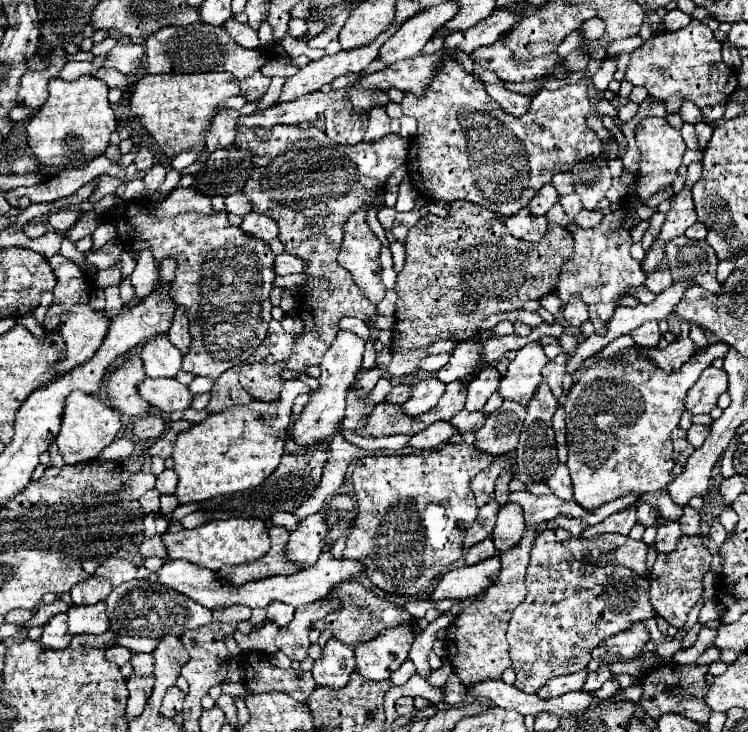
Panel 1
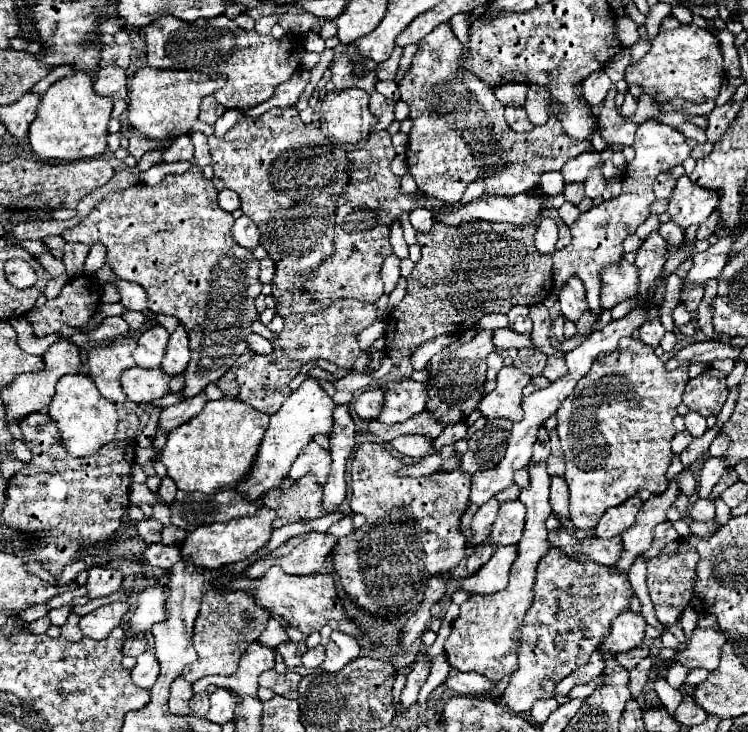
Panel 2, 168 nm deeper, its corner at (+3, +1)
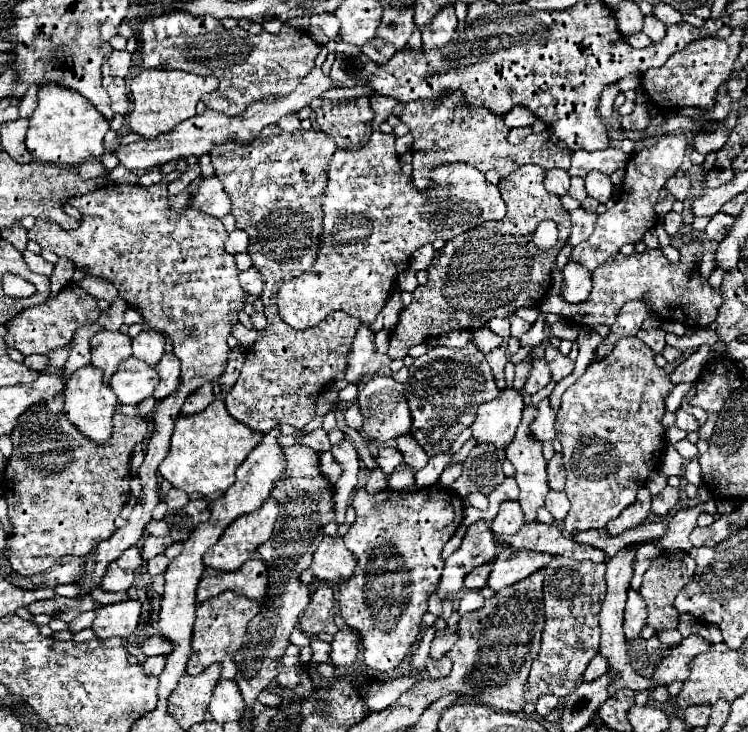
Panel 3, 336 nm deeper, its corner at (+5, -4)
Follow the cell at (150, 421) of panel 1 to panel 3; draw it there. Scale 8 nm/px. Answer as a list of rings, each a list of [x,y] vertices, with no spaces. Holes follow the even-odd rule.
[[[207,381],[207,383],[203,383],[195,393],[189,395],[189,399],[183,403],[181,413],[183,413],[183,415],[199,413],[199,411],[205,409],[211,401],[213,401],[213,383]]]

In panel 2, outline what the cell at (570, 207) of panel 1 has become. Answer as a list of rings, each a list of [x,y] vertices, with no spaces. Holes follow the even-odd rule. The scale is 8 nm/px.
[[[567,184],[565,186],[565,190],[563,190],[563,196],[565,196],[565,200],[567,202],[571,202],[571,204],[579,204],[581,200],[583,200],[583,184]]]

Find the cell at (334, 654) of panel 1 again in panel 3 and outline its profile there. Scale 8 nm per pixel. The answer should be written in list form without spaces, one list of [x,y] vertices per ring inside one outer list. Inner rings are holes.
[[[339,629],[335,633],[333,639],[333,651],[331,651],[331,659],[335,667],[349,667],[355,663],[357,653],[359,653],[359,641],[361,635],[355,629]]]

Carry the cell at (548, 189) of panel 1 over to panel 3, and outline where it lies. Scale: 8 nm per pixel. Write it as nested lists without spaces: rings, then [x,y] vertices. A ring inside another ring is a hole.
[[[551,169],[547,171],[547,177],[545,177],[545,189],[553,195],[567,195],[567,189],[569,189],[569,173],[563,171],[563,169]]]

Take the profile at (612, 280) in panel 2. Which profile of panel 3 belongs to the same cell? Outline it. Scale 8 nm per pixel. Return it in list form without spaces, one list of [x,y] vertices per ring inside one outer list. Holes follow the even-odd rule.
[[[691,239],[681,245],[679,263],[670,263],[661,249],[647,249],[645,253],[613,255],[605,265],[593,271],[593,291],[583,303],[567,303],[563,295],[547,295],[541,303],[543,313],[555,313],[579,327],[595,327],[599,323],[613,325],[619,309],[627,301],[646,299],[650,310],[661,319],[681,321],[687,329],[707,329],[723,303],[719,289],[713,289],[707,281],[701,281],[699,265],[705,253],[701,239]]]

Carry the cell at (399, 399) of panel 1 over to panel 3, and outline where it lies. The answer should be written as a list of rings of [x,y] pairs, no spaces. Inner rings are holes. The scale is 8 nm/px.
[[[351,405],[351,407],[345,411],[345,423],[347,423],[347,427],[351,427],[351,429],[361,429],[363,417],[361,417],[361,411],[357,411],[355,405]]]

